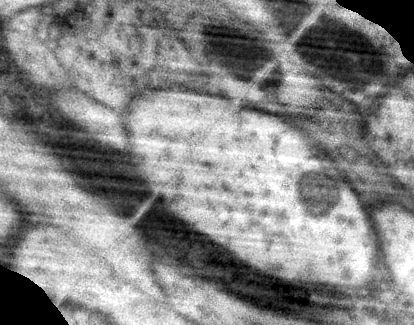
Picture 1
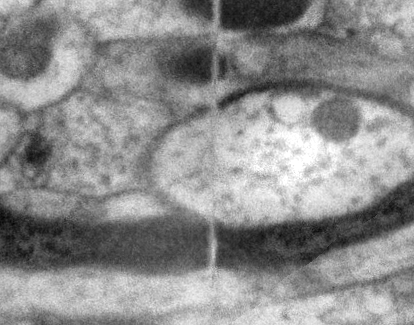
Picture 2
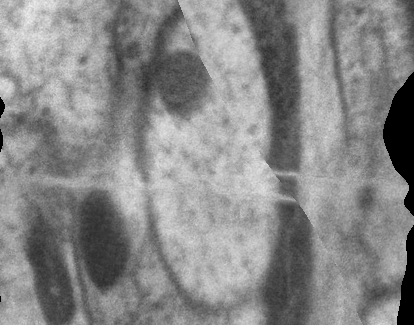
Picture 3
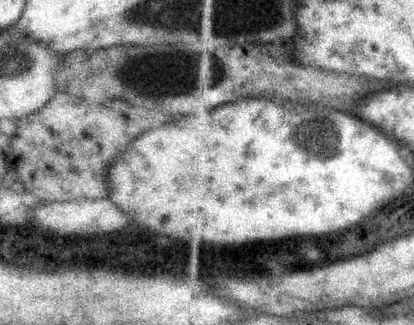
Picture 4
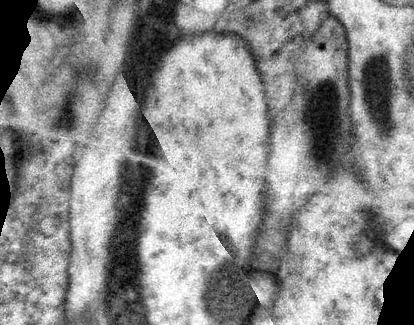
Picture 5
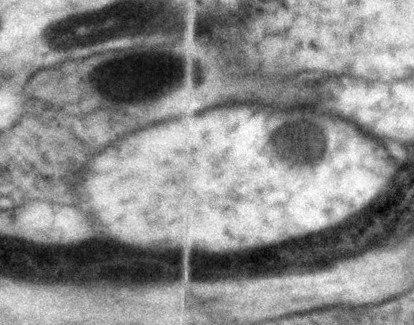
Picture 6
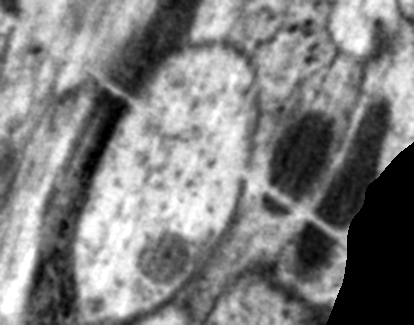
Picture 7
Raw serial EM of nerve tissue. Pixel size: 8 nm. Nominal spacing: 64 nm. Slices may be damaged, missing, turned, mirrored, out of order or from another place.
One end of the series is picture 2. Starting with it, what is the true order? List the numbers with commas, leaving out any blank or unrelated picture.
2, 1, 4, 7, 6, 3, 5

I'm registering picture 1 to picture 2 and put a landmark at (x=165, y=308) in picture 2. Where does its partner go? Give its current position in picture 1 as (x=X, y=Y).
(x=67, y=224)

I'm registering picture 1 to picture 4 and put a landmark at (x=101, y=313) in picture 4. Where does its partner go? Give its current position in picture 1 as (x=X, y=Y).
(x=34, y=196)

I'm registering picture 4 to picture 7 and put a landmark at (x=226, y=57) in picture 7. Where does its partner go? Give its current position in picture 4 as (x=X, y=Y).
(x=110, y=186)

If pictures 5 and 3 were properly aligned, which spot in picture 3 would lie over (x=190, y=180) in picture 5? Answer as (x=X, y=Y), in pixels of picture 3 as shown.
(x=222, y=165)

